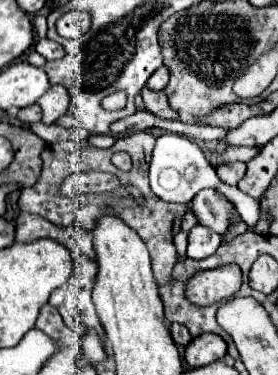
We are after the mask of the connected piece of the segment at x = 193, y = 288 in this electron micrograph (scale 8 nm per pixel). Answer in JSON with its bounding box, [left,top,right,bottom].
[186,264,242,306]

